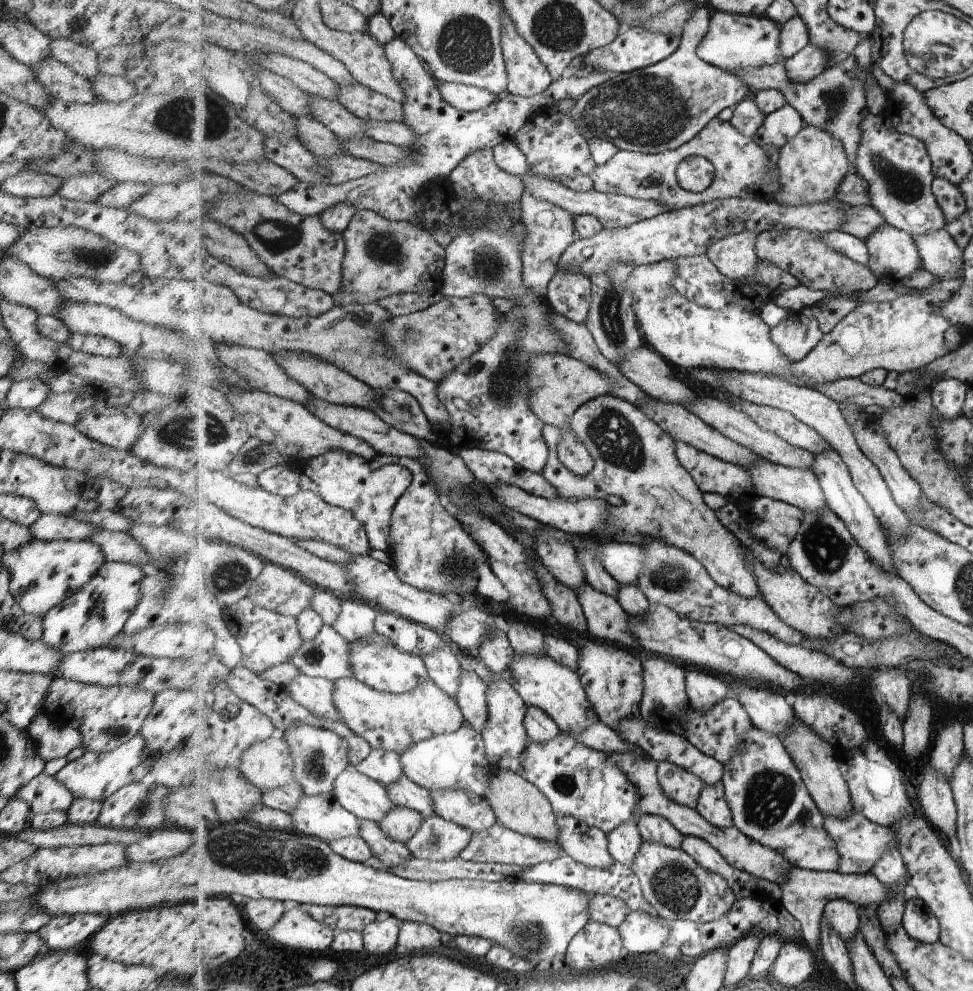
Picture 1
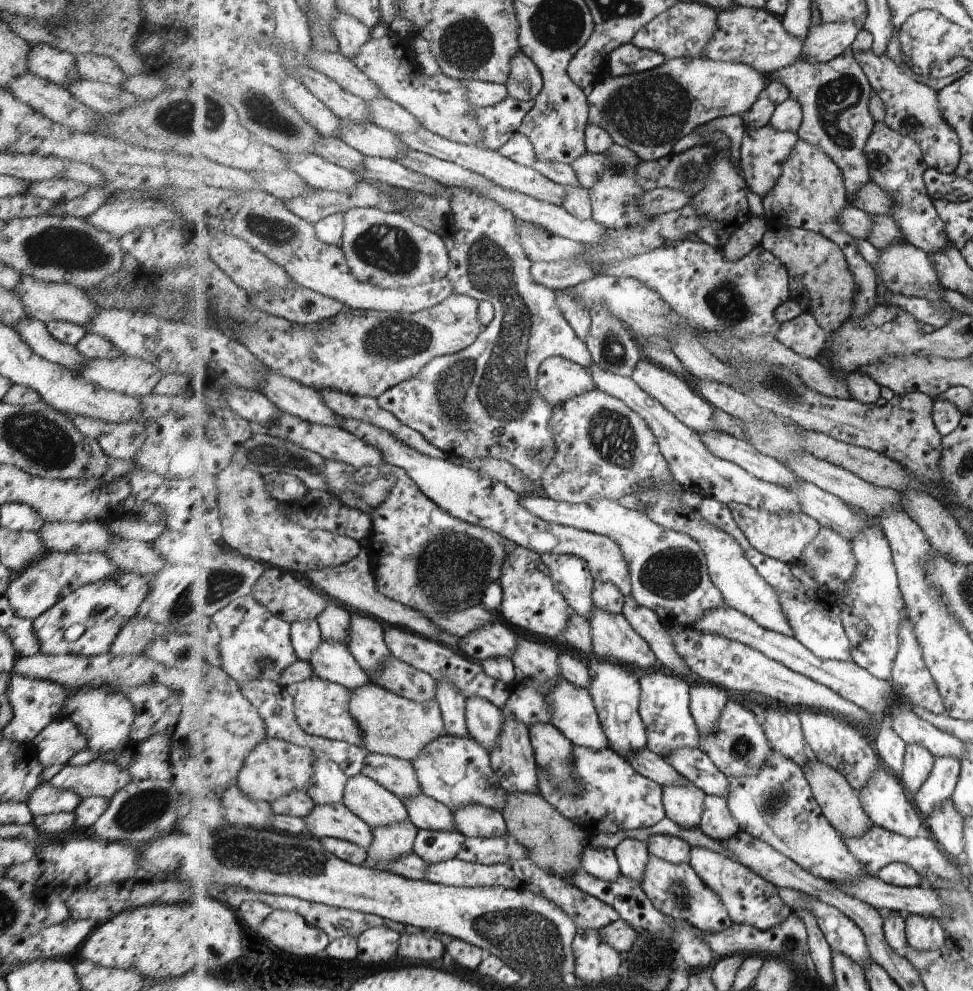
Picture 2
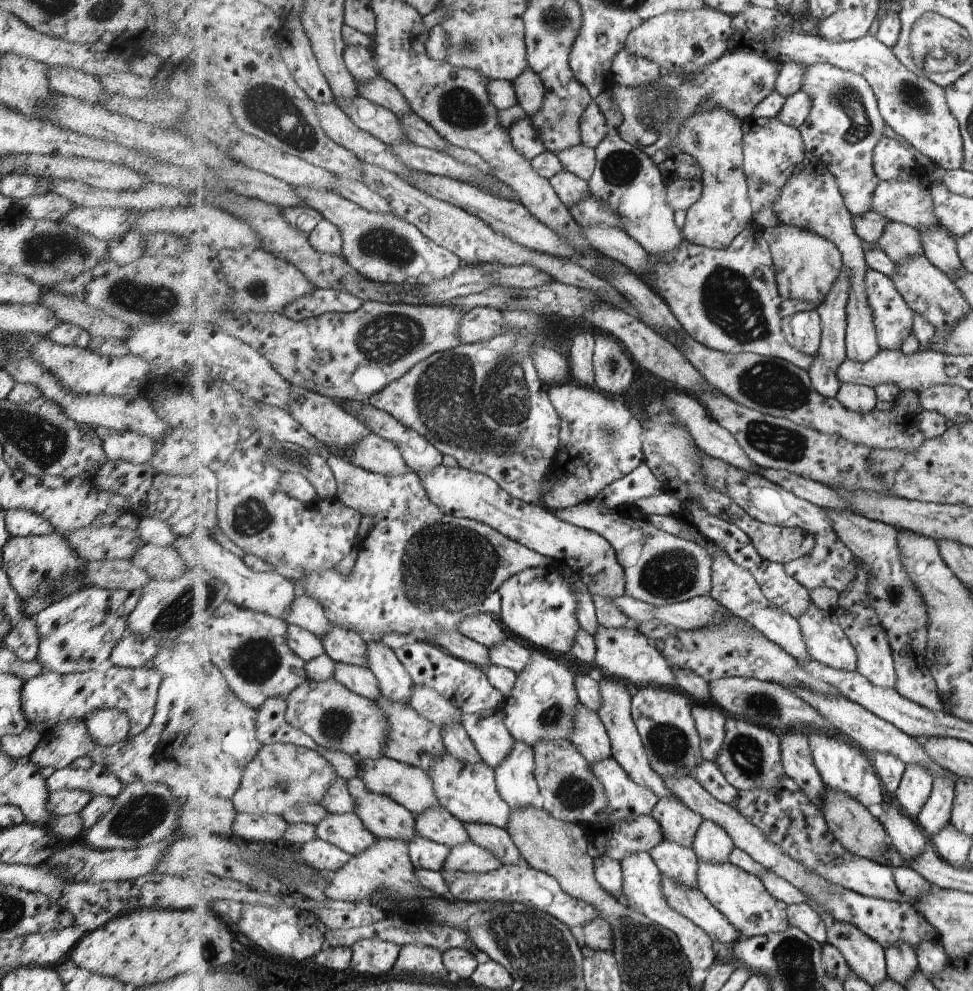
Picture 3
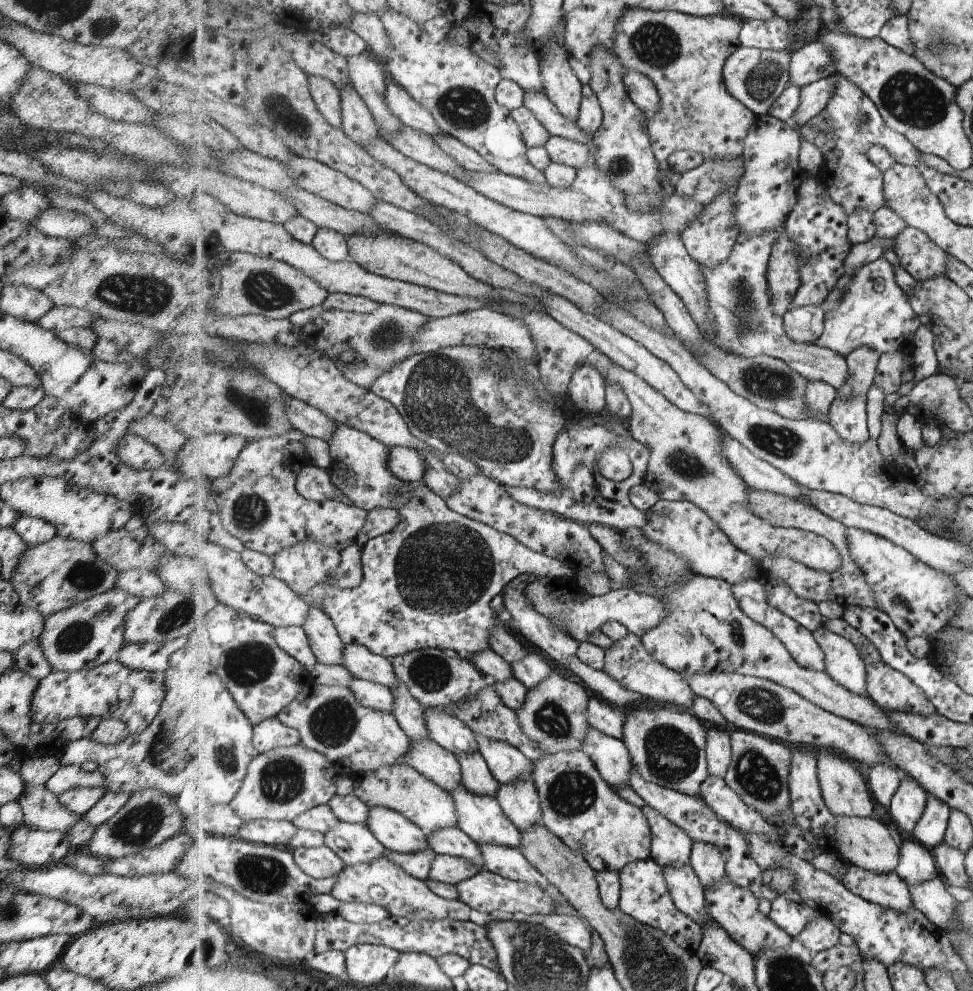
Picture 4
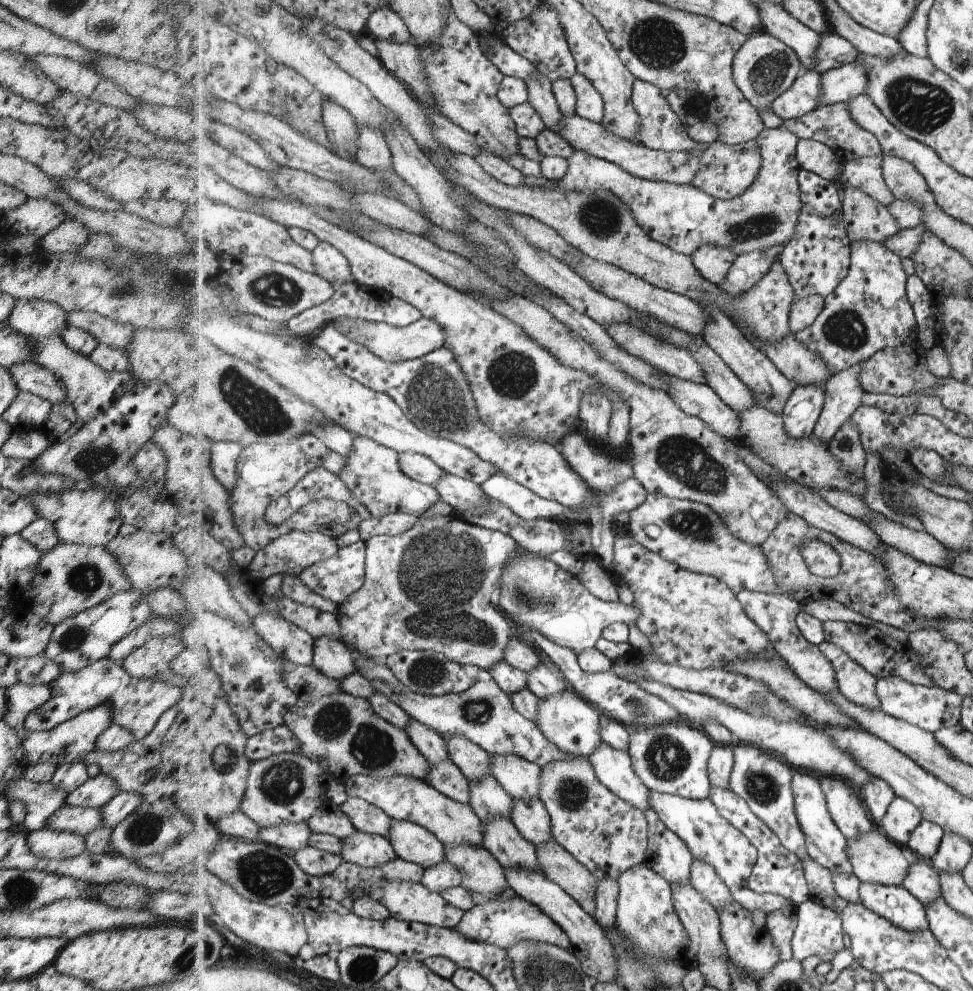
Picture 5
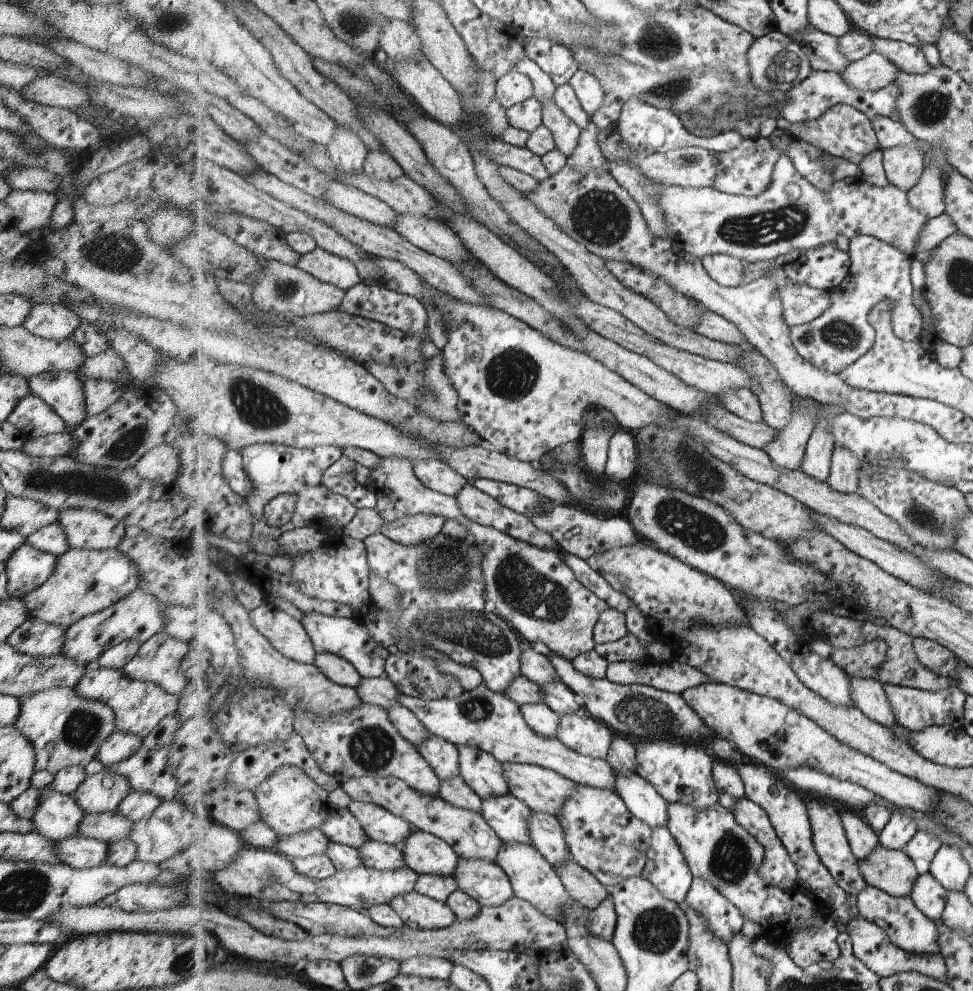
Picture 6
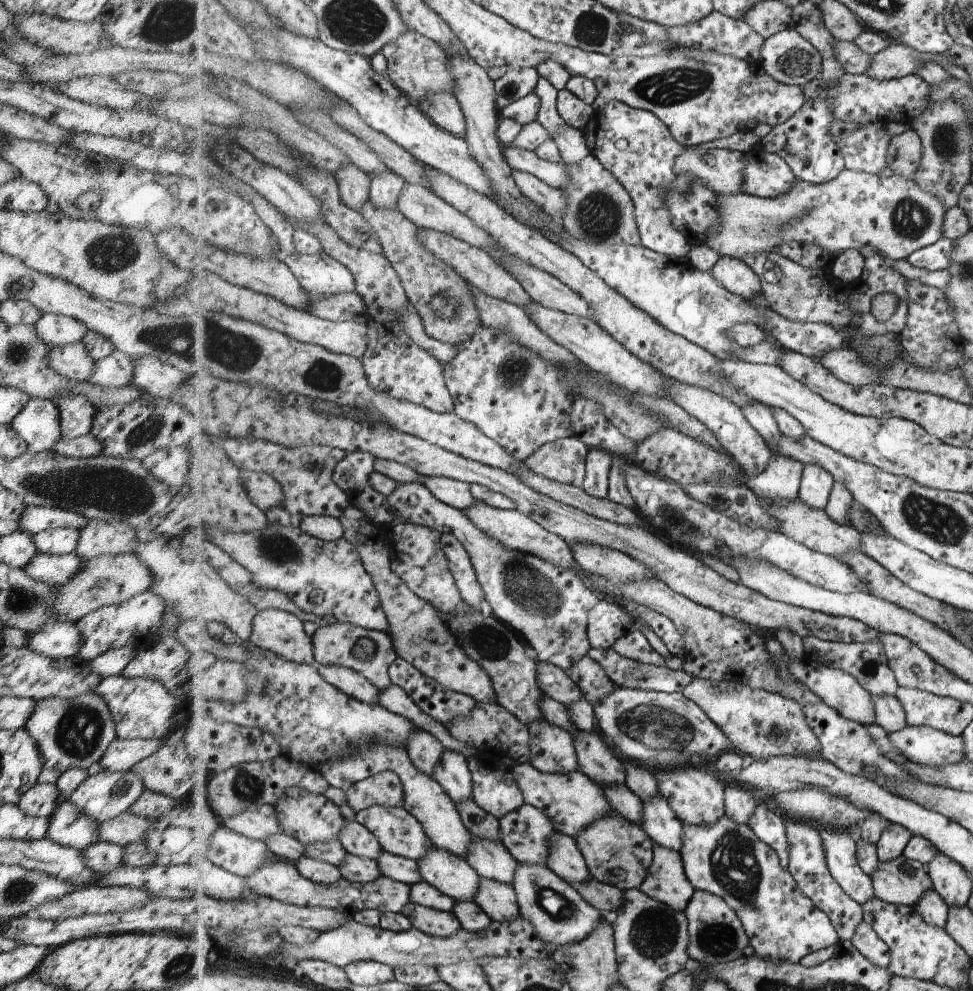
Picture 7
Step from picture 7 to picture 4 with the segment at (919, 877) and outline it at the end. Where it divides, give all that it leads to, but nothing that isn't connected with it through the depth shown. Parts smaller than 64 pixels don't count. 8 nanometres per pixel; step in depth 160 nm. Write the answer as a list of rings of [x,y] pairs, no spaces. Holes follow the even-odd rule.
[[[846,817],[838,818],[836,822],[836,833],[834,834],[835,853],[843,862],[853,863],[858,867],[875,871],[878,873],[888,873],[895,871],[900,861],[901,847],[893,840],[893,834],[889,832],[886,823],[875,818]]]

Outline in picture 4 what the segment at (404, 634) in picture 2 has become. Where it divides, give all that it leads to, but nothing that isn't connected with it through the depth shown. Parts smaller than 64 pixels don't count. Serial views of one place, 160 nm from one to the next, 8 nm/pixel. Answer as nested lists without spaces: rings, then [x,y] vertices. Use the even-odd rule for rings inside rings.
[[[424,648],[414,650],[406,655],[396,656],[392,659],[392,663],[398,680],[408,684],[412,695],[425,708],[447,707],[470,696],[477,697],[483,689],[488,687],[485,674],[481,674],[473,664],[463,662],[461,658],[445,656],[443,649]]]

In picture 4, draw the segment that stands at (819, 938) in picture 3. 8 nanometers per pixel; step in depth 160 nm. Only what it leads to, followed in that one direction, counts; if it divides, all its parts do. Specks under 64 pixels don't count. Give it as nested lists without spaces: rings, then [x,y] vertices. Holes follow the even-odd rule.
[[[789,889],[779,895],[774,900],[770,912],[774,921],[793,938],[798,937],[818,914],[819,911],[812,909],[795,889]]]

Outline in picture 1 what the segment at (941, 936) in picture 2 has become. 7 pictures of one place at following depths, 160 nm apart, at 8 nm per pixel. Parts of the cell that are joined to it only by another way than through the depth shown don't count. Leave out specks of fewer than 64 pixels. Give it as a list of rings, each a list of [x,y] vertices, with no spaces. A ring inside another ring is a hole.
[[[917,894],[908,898],[902,925],[913,938],[928,943],[939,939],[942,931],[937,915]]]

